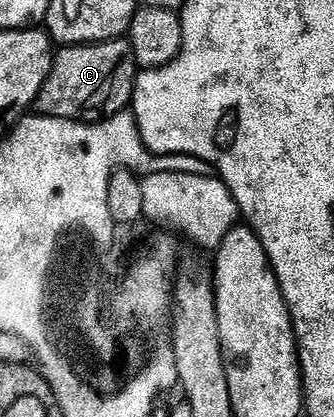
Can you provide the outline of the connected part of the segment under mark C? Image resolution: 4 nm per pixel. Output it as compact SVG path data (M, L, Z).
M128 39L102 40L99 44L74 44L60 49L53 57L53 69L49 72L47 82L41 87L35 101L38 113L47 116L58 116L61 120L81 120L88 112L101 112L113 100L113 95L121 88L121 83L134 75L135 61L133 48Z

